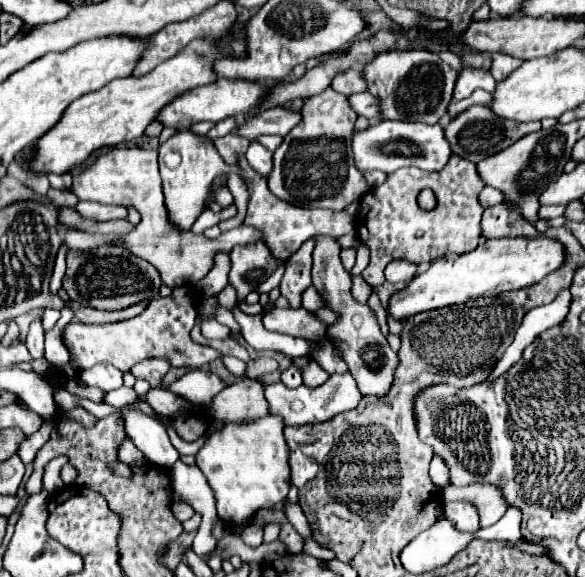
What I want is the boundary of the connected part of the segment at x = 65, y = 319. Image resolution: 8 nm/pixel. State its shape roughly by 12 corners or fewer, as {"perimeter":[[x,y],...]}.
{"perimeter":[[69,308],[53,329],[45,332],[44,357],[53,365],[69,361],[61,340],[63,328],[74,319]]}

